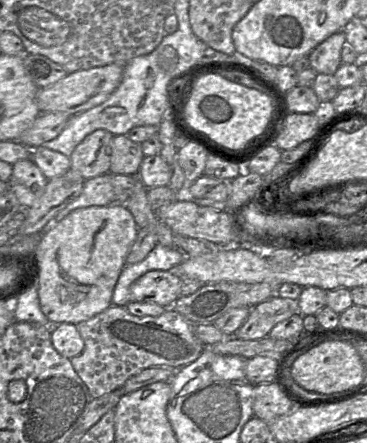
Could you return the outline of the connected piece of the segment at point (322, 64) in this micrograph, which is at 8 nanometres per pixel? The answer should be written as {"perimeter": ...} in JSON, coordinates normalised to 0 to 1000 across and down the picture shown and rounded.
{"perimeter":[[[935,70],[894,84],[839,124],[845,153],[866,167],[910,169],[932,144],[929,111],[940,97],[943,86]]]}

